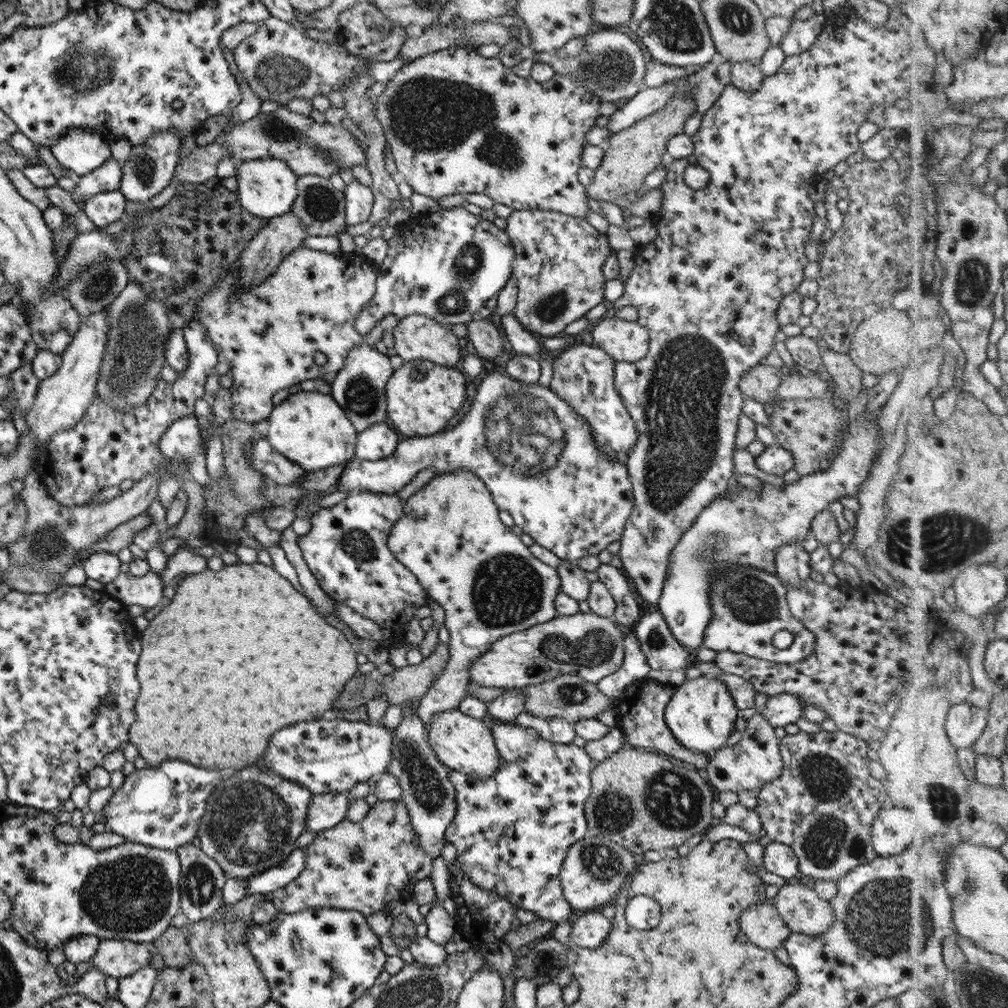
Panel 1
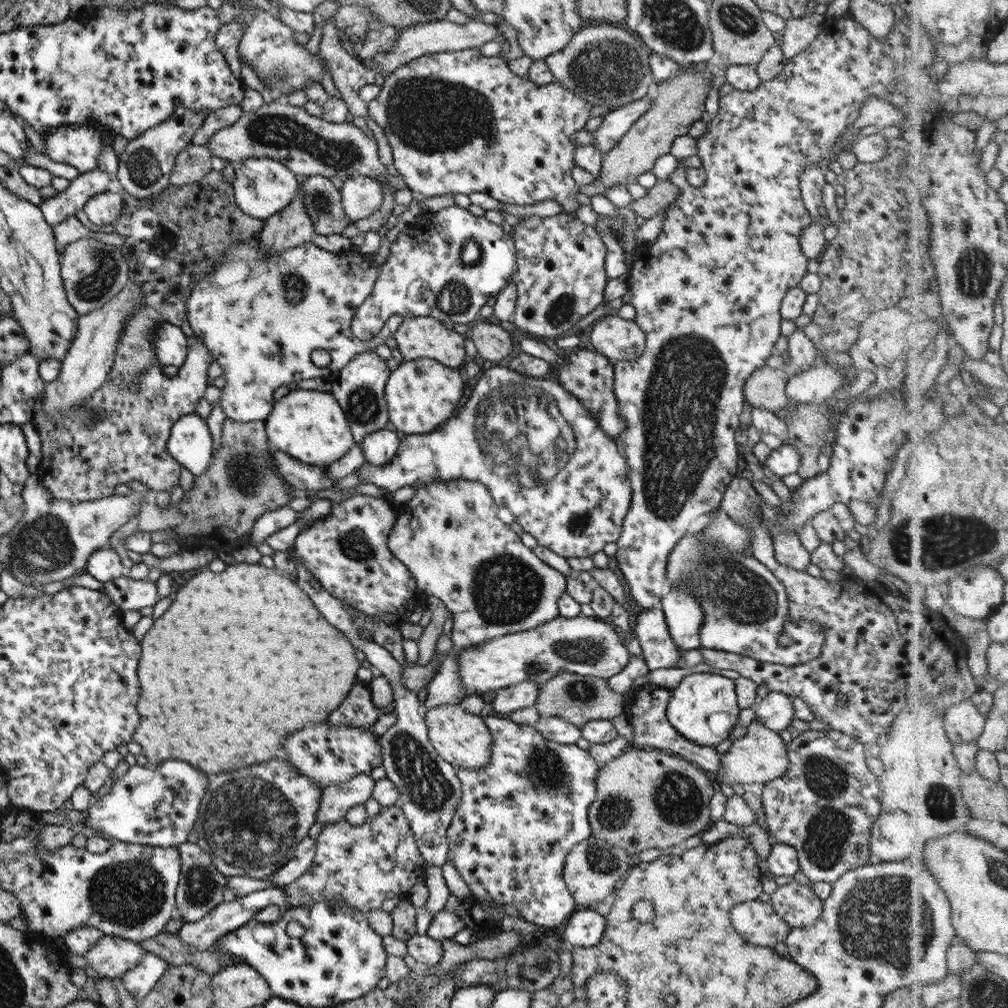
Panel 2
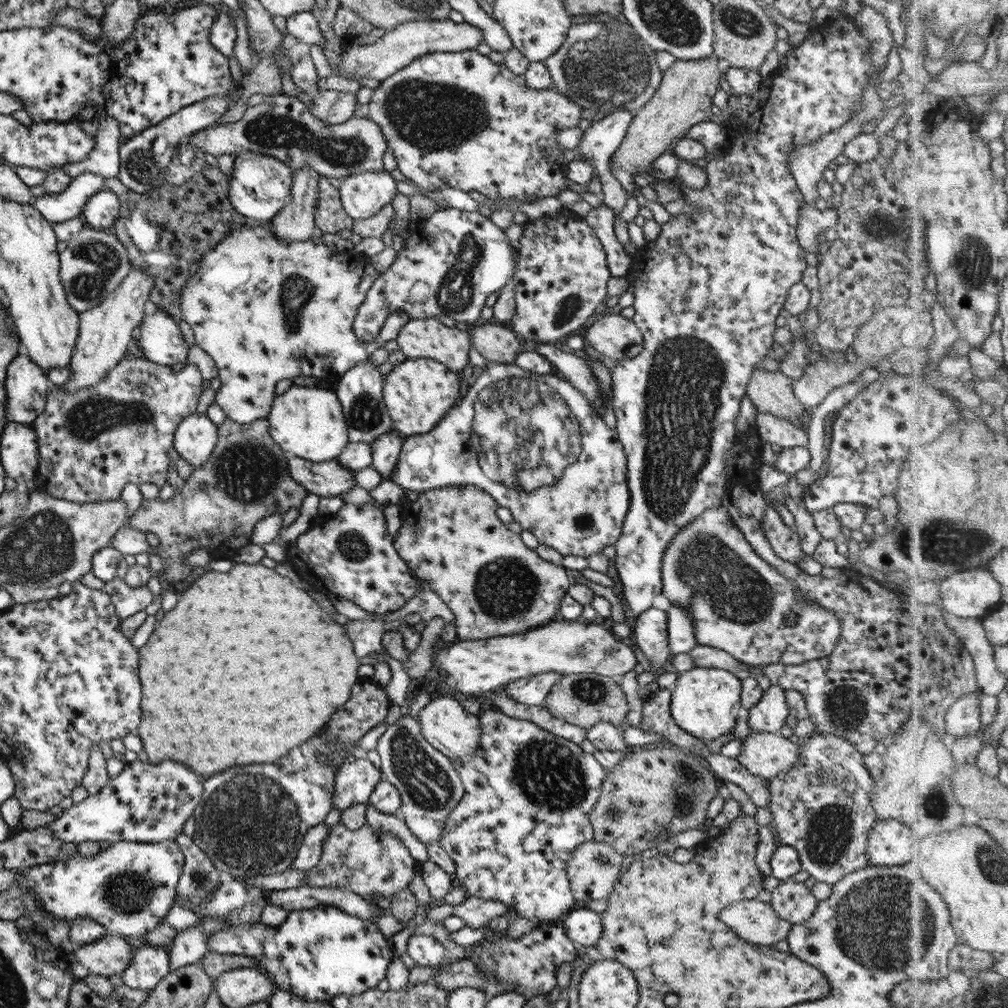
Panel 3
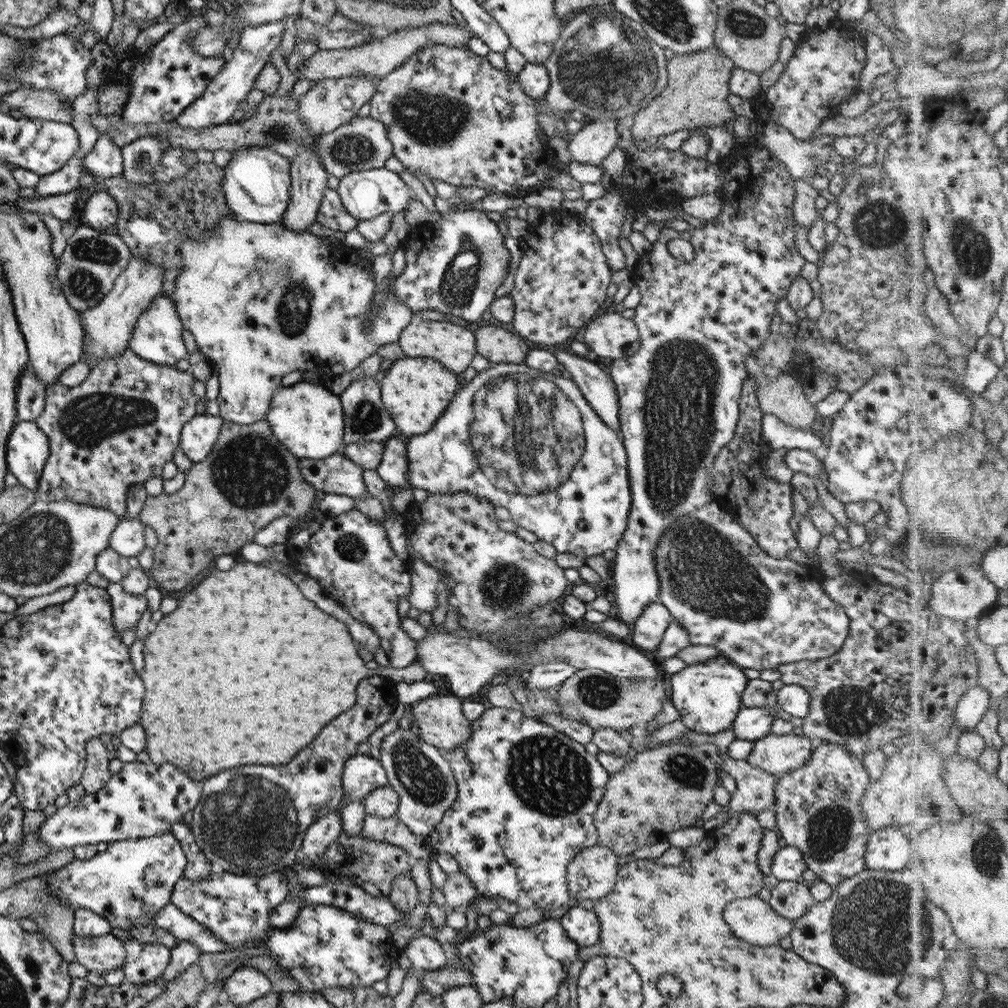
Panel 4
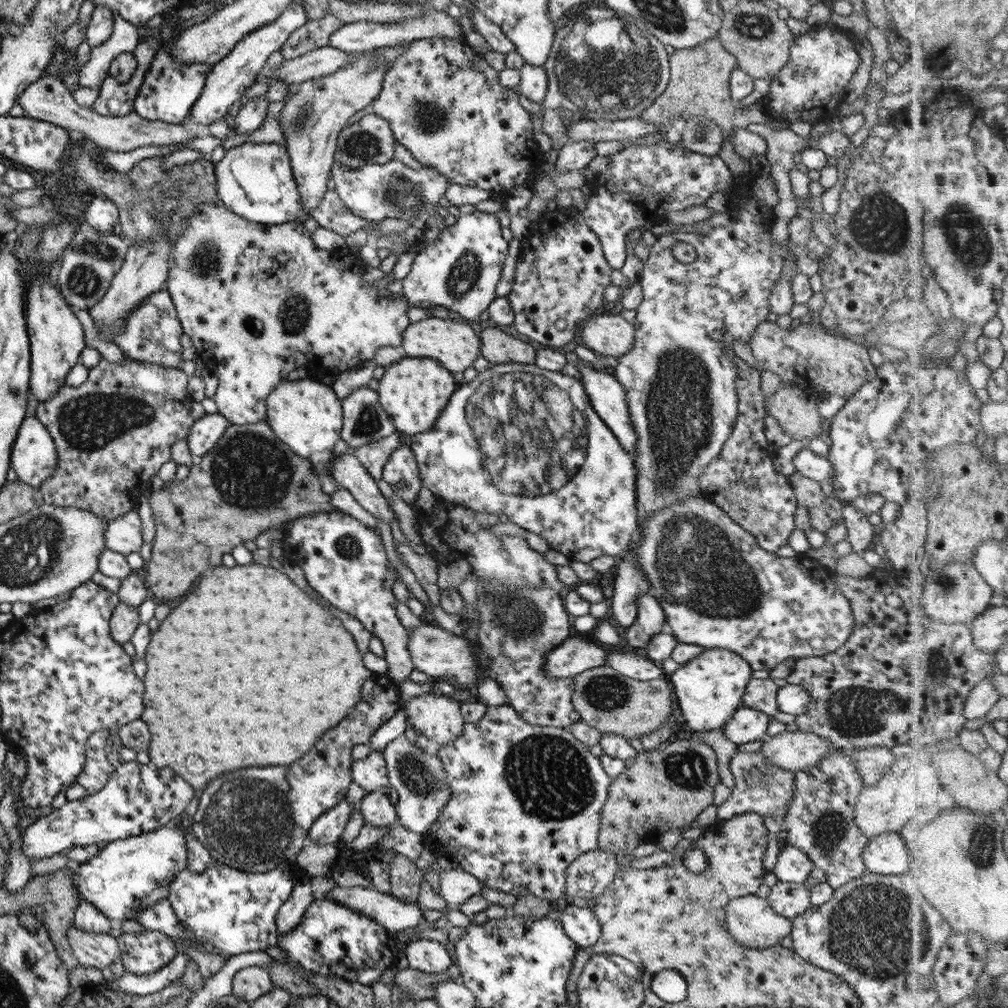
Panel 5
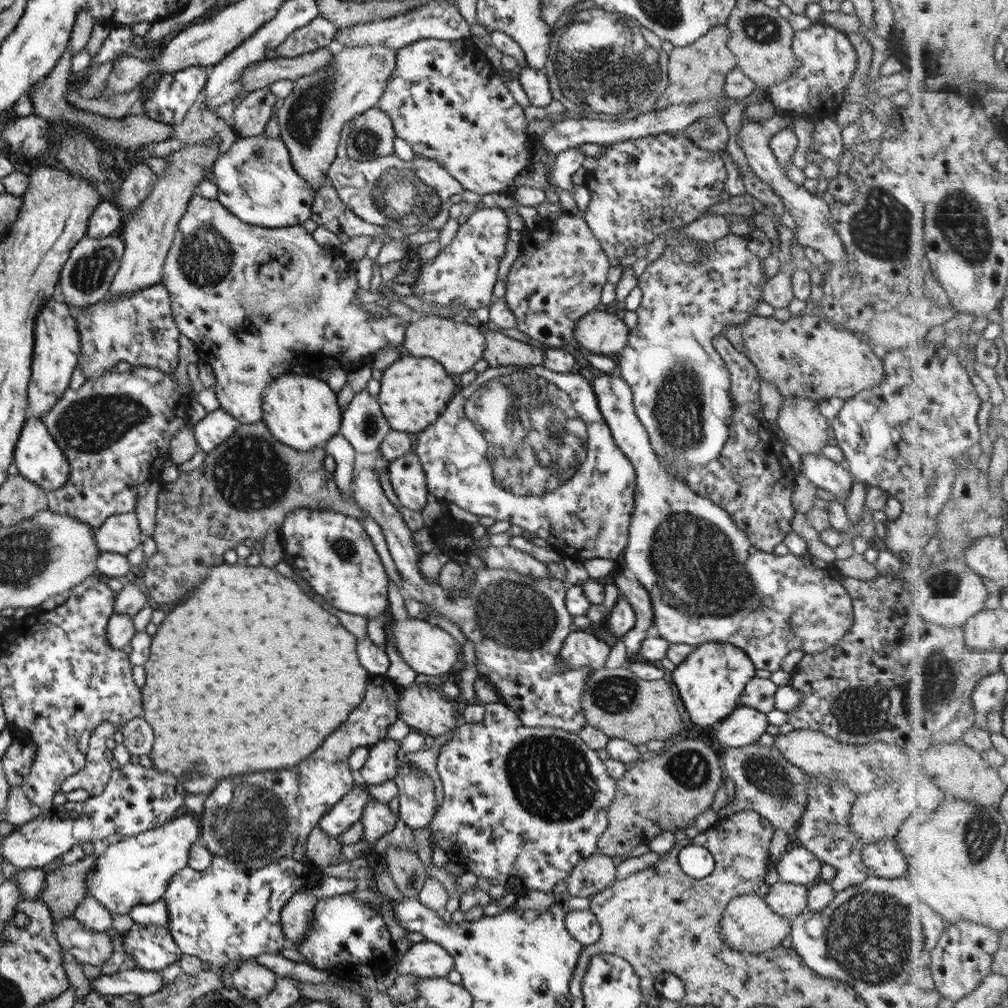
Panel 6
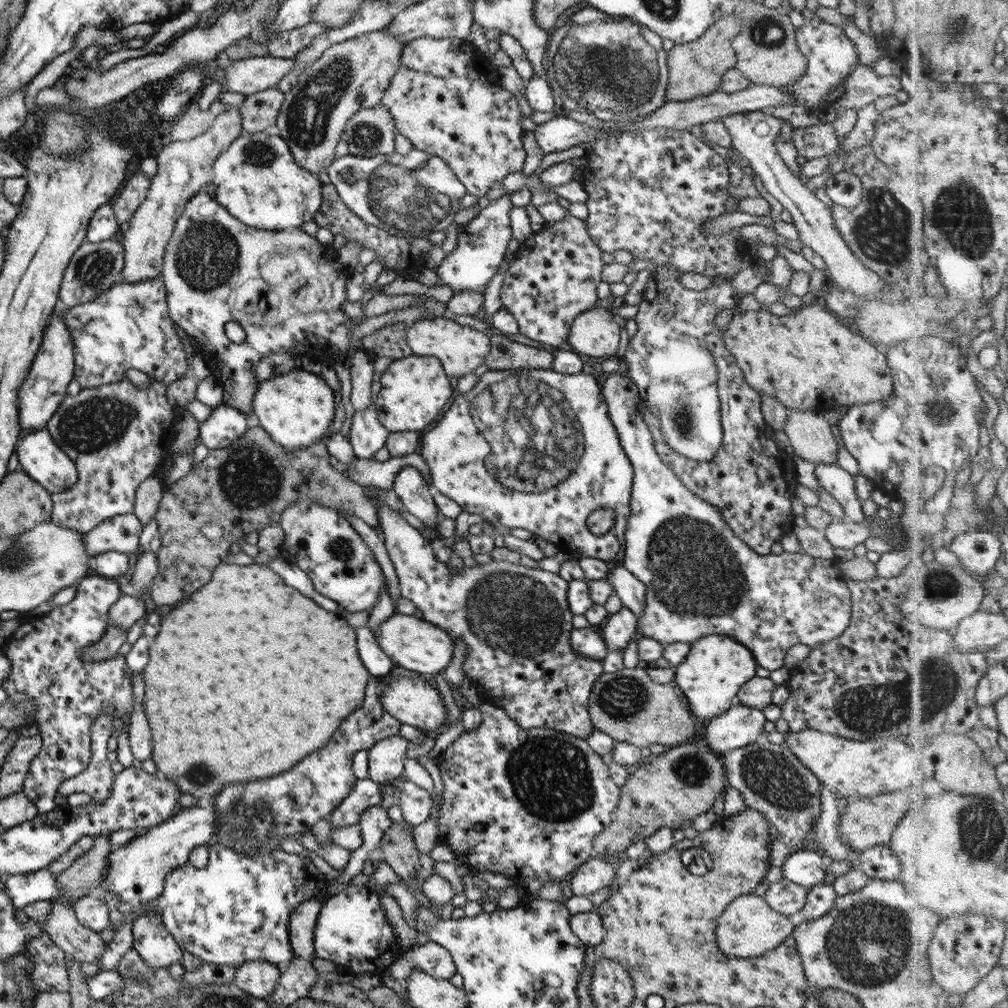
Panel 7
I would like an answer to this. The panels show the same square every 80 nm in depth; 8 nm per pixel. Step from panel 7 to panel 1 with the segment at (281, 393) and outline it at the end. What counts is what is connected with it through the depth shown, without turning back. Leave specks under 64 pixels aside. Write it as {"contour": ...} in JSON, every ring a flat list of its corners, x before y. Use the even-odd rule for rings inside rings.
{"contour":[[299,391,288,395,279,405,273,406,267,421,268,428,264,439,271,445,273,450,287,457,287,460,300,466,305,471,323,470,341,464,354,456,357,432,330,394]]}

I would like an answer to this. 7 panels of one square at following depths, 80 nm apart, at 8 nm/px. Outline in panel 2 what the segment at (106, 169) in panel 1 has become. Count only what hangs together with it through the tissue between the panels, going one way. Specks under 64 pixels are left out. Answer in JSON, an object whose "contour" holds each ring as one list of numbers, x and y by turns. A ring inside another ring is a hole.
{"contour":[[91,170,69,182,68,187,51,199,41,198,39,210,45,222,53,227,82,210,83,204,99,192,107,191,111,176,103,170]]}

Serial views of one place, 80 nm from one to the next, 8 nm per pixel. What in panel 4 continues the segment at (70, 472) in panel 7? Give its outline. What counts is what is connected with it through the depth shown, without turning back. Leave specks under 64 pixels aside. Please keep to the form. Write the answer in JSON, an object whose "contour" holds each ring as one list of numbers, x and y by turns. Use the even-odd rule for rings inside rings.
{"contour":[[19,421,13,425,10,434,7,435,5,464,19,485,37,491,47,455,46,436,33,421]]}

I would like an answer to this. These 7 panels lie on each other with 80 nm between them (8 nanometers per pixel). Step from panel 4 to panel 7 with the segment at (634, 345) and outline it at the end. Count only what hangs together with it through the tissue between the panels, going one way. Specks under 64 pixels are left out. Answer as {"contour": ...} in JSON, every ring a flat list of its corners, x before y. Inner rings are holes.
{"contour":[[596,304,578,314,569,327,565,347,584,359,613,358,619,348,619,324,607,304]]}

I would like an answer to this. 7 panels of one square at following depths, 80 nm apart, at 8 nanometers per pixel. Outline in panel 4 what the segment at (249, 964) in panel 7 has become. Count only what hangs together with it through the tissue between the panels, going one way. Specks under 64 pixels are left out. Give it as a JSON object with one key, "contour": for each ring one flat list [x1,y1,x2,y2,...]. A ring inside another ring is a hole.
{"contour":[[241,967,222,980,222,990,229,1002,239,1007,270,992,269,979,257,969]]}

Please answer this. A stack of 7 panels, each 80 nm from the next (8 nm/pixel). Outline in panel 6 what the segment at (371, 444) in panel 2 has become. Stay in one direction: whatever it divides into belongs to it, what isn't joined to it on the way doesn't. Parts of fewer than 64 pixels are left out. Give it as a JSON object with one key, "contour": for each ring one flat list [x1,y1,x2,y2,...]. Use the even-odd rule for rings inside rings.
{"contour":[[405,453,388,461,388,479,398,501,409,510,418,510,425,504,428,489,418,456]]}

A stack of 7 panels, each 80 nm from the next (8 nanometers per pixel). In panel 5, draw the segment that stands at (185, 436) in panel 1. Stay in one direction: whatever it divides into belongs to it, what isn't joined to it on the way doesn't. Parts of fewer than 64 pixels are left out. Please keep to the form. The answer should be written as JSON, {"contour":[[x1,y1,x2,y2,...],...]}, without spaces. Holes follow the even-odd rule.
{"contour":[[204,414,199,420,194,420,187,429,184,441,194,461,202,457,221,438,230,422,221,414]]}

